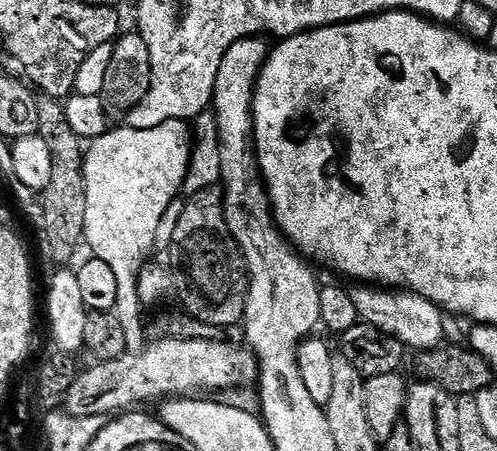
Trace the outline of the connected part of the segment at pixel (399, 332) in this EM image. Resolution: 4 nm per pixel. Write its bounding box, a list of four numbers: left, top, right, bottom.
[349,283,446,354]

